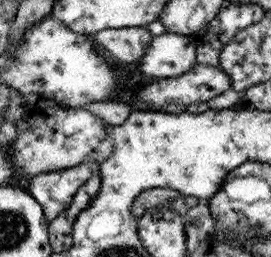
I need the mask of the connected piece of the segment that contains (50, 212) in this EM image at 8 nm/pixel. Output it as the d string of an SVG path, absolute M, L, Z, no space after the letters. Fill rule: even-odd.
M87 162L61 171L37 174L29 180L25 192L41 206L43 216L51 220L67 209L76 190L98 171L95 162Z

